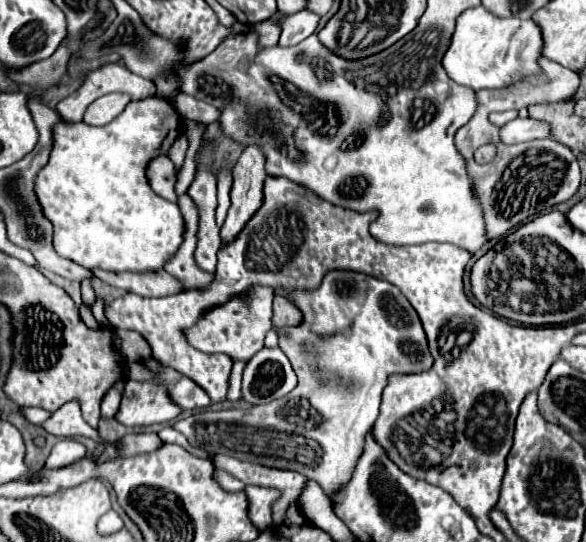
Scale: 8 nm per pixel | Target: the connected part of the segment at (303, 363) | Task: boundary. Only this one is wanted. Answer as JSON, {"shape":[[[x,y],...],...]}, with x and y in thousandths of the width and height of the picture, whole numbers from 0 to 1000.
{"shape":[[[558,502],[555,513],[551,513],[551,524],[534,535],[534,539],[500,539],[497,546],[490,542],[480,542],[486,550],[493,550],[497,557],[503,557],[510,565],[510,572],[517,576],[517,598],[514,601],[503,601],[503,605],[483,605],[476,609],[476,642],[486,649],[486,657],[493,661],[507,697],[510,697],[510,708],[503,720],[497,720],[497,727],[456,745],[456,749],[432,749],[428,756],[418,753],[418,756],[363,756],[363,760],[343,760],[343,764],[329,764],[323,771],[312,771],[312,775],[302,775],[295,782],[299,793],[312,797],[323,815],[336,827],[346,827],[357,841],[363,838],[387,838],[387,841],[398,841],[398,845],[408,845],[415,852],[435,852],[435,856],[445,856],[445,860],[459,860],[459,863],[483,863],[483,867],[503,867],[503,871],[514,871],[520,875],[524,882],[538,882],[548,900],[555,904],[558,915],[565,915],[578,897],[585,897],[596,882],[599,882],[599,871],[602,871],[602,860],[619,830],[619,812],[623,812],[623,801],[630,797],[630,790],[640,782],[640,771],[647,768],[647,745],[650,745],[650,723],[654,716],[660,712],[660,697],[667,690],[712,690],[712,686],[722,686],[722,683],[732,683],[739,675],[739,657],[732,649],[732,638],[729,638],[729,620],[725,620],[725,609],[722,609],[722,598],[715,594],[715,583],[708,576],[708,568],[698,561],[698,554],[684,542],[684,535],[677,528],[664,528],[660,520],[647,517],[647,513],[633,513],[626,506],[609,506],[609,502]]]}

